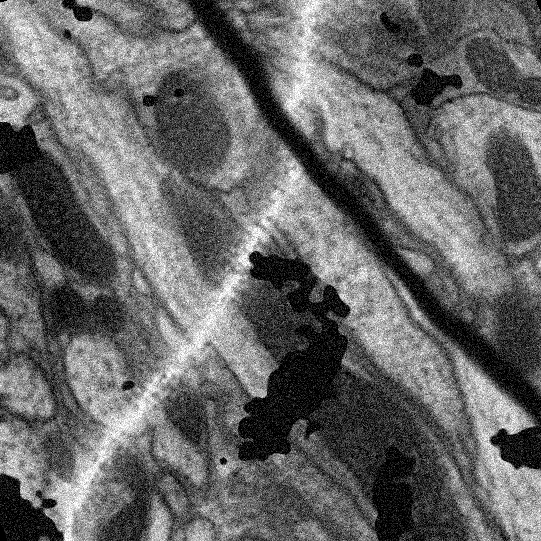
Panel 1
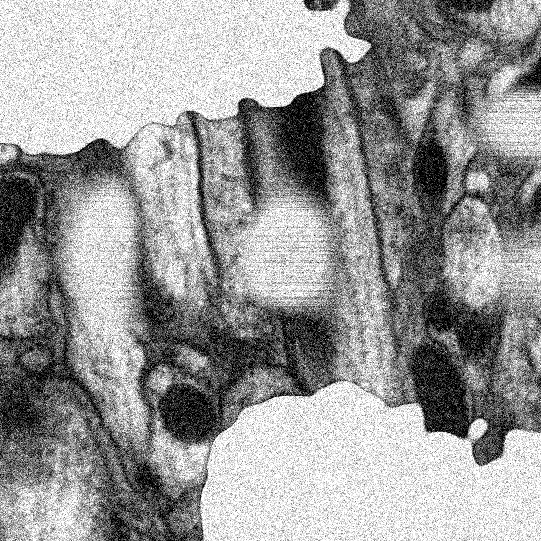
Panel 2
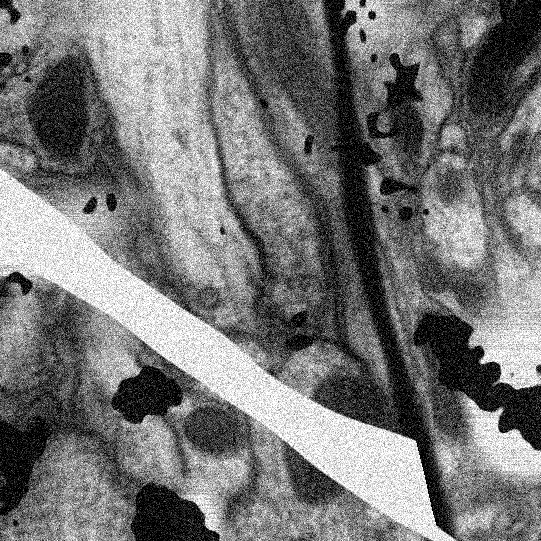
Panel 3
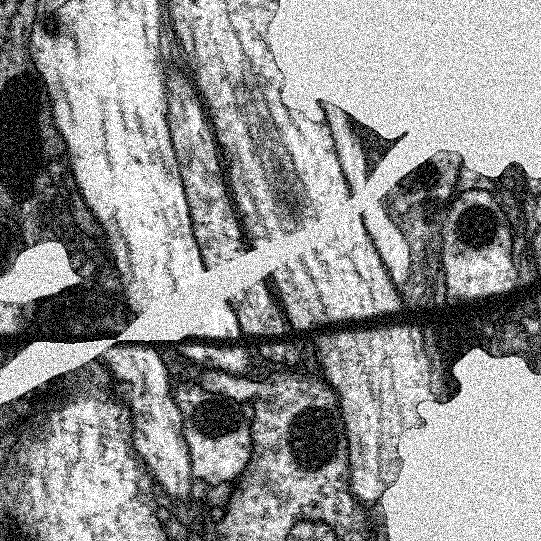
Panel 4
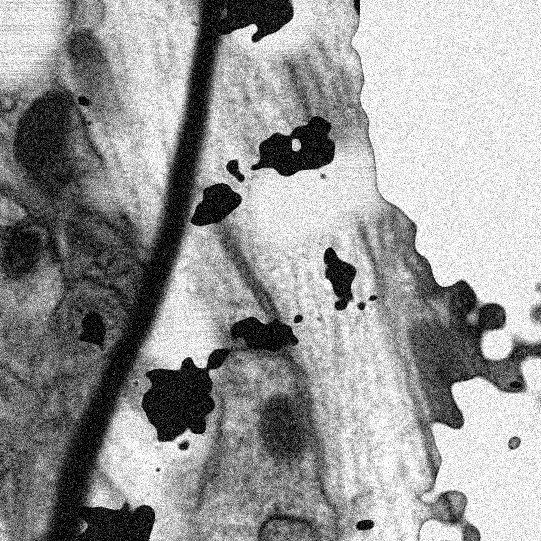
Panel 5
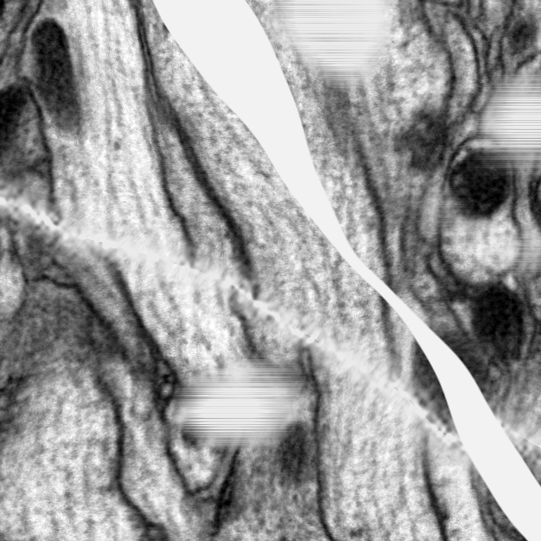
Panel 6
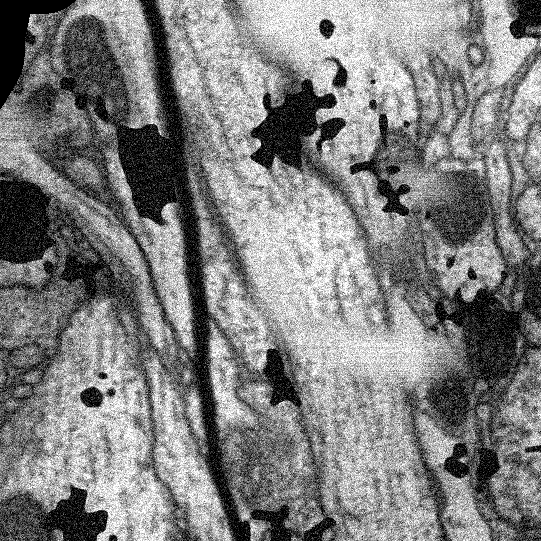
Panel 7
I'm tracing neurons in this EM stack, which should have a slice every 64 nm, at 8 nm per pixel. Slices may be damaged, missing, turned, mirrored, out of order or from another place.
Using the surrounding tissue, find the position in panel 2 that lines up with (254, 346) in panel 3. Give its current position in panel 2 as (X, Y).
(206, 361)

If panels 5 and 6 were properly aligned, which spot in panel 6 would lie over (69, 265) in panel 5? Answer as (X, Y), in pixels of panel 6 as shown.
(30, 266)

